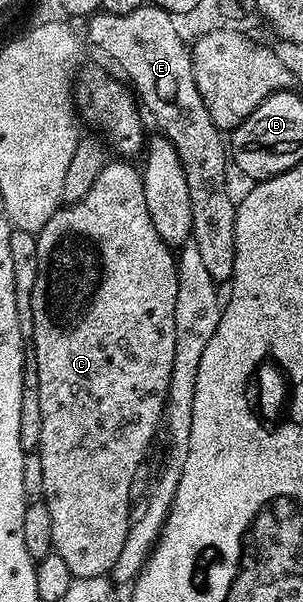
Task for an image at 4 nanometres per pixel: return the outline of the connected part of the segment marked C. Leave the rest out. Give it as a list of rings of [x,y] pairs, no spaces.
[[[115,158],[115,161],[104,163],[101,174],[97,174],[97,182],[89,186],[89,194],[81,198],[76,204],[63,204],[59,207],[49,222],[37,235],[37,282],[33,282],[33,334],[29,341],[30,347],[37,354],[37,390],[41,390],[41,442],[37,449],[41,458],[41,471],[45,477],[45,490],[42,501],[49,506],[49,515],[53,517],[53,551],[65,561],[65,566],[69,566],[74,579],[97,578],[107,576],[113,570],[114,563],[124,549],[126,536],[130,534],[133,513],[131,514],[131,491],[135,488],[135,479],[139,476],[139,467],[147,460],[147,451],[151,448],[151,443],[155,440],[155,435],[160,435],[161,425],[164,423],[164,408],[167,405],[167,395],[169,394],[170,375],[173,371],[173,358],[176,349],[177,335],[176,323],[174,321],[174,310],[177,301],[178,286],[178,266],[176,264],[176,253],[172,251],[168,244],[157,234],[157,229],[153,226],[153,218],[149,218],[149,210],[145,206],[145,194],[143,193],[143,173],[134,163],[123,158]]]

